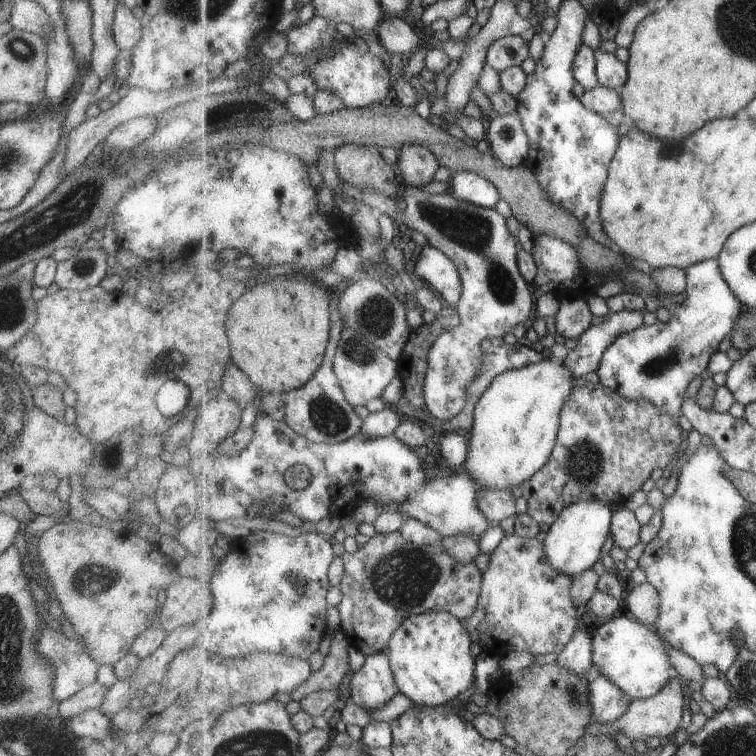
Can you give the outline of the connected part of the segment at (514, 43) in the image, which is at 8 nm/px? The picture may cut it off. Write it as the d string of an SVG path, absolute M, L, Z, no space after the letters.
M510 35L497 40L489 50L487 62L500 72L520 67L530 58L530 43L526 36Z

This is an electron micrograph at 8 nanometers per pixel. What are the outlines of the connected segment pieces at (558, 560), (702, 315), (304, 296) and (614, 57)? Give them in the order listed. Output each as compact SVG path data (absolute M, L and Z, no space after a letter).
M581 500L567 506L560 518L550 526L544 541L548 560L554 568L574 578L594 568L596 562L602 558L610 534L613 534L614 515L612 506L602 501Z
M719 259L702 261L690 267L686 273L688 297L684 302L670 308L671 320L668 323L644 324L631 333L624 333L617 337L608 347L598 370L600 382L632 400L652 401L665 413L677 419L684 415L683 406L687 399L688 386L692 384L692 380L696 380L698 376L704 376L706 370L709 370L711 358L720 350L720 344L735 329L739 318L743 315L742 303L744 303L726 280Z
M274 275L256 285L232 307L228 319L232 361L245 370L263 392L288 394L306 386L327 362L331 343L332 302L330 288L306 278Z
M600 46L595 49L597 71L602 85L622 90L629 81L629 63L615 53L606 53Z

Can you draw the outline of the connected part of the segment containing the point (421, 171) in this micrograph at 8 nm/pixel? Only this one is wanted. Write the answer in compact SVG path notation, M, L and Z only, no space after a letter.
M406 145L395 155L404 183L417 187L428 186L434 182L434 176L442 165L432 149L423 145Z

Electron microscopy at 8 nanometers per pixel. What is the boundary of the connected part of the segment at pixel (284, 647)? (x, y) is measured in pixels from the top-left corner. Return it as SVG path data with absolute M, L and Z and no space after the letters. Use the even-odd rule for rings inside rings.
M254 531L247 537L226 542L220 556L205 564L211 574L215 607L210 618L175 628L160 648L140 660L137 671L128 680L117 680L104 695L98 710L112 717L128 707L136 692L153 682L161 682L167 664L184 649L212 650L225 657L245 657L255 652L284 653L312 658L320 650L328 627L328 592L332 590L331 566L336 560L334 540L322 533L304 533L298 537L269 531ZM291 575L297 575L307 589L301 589Z

